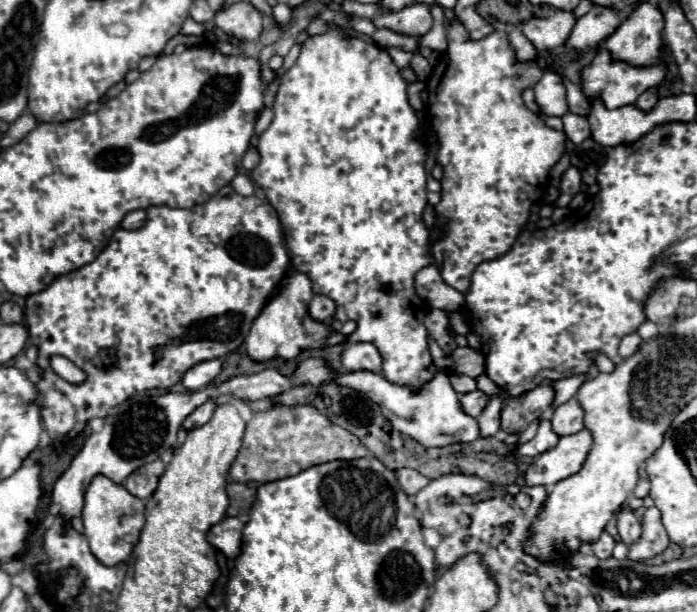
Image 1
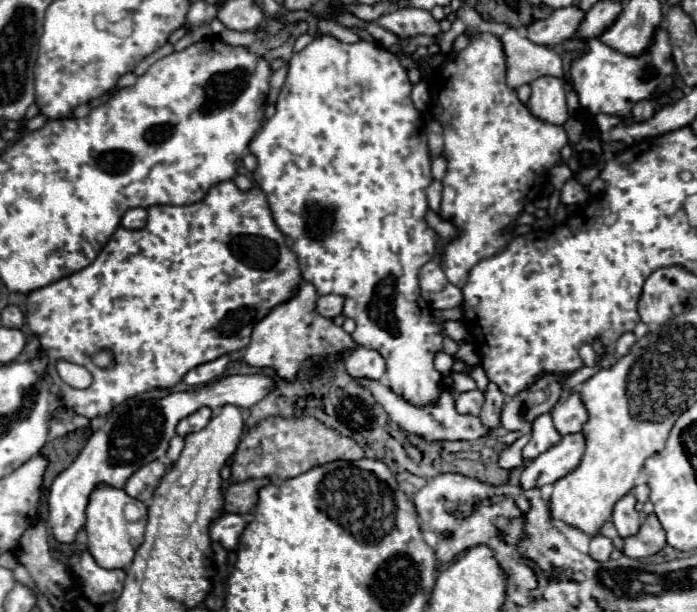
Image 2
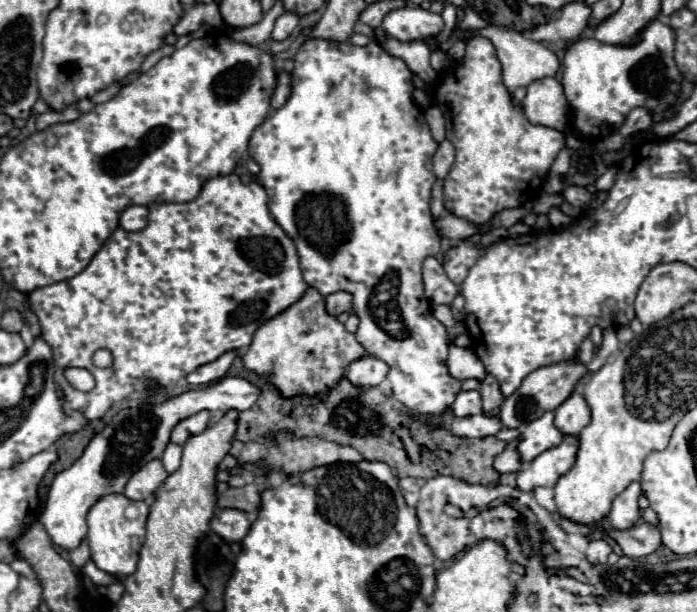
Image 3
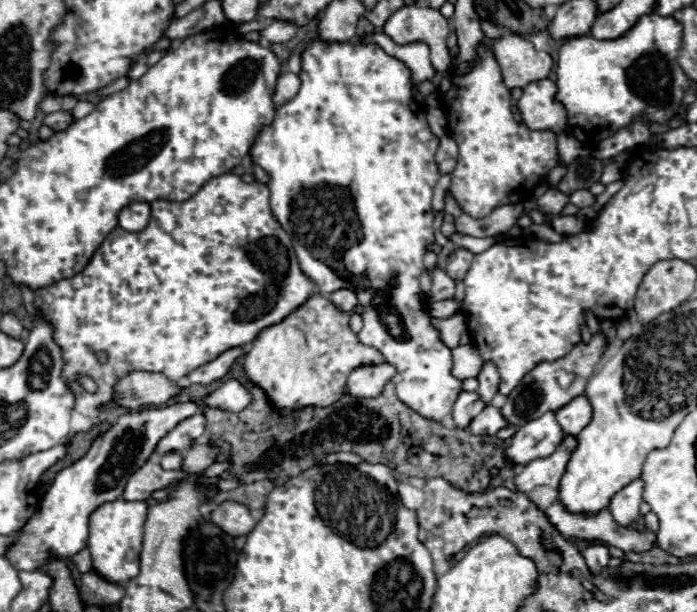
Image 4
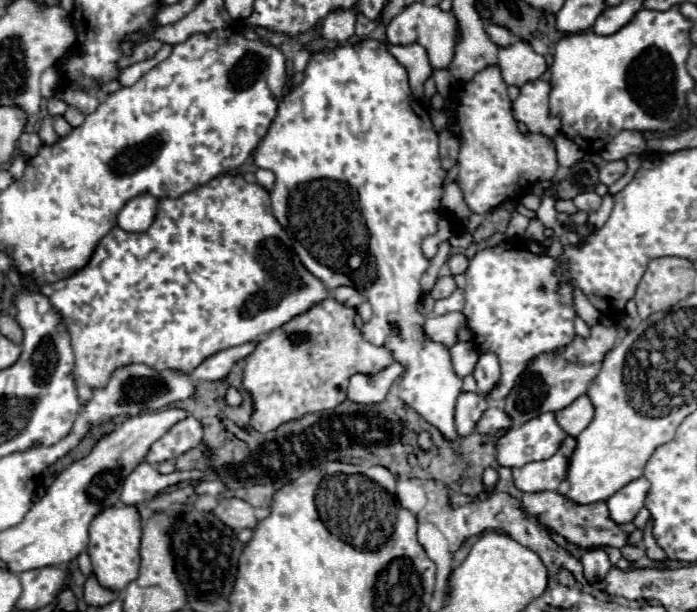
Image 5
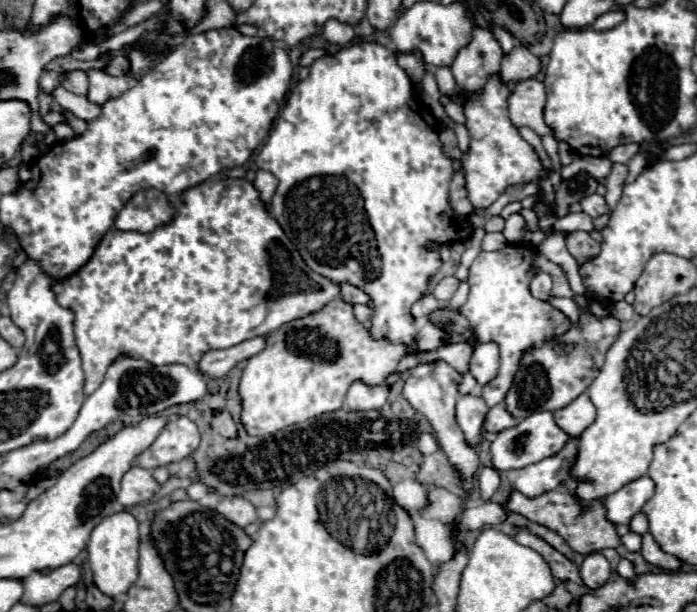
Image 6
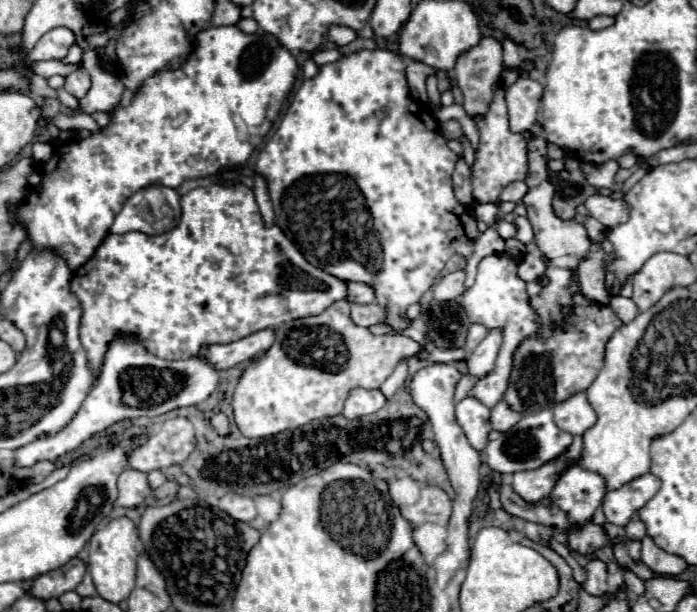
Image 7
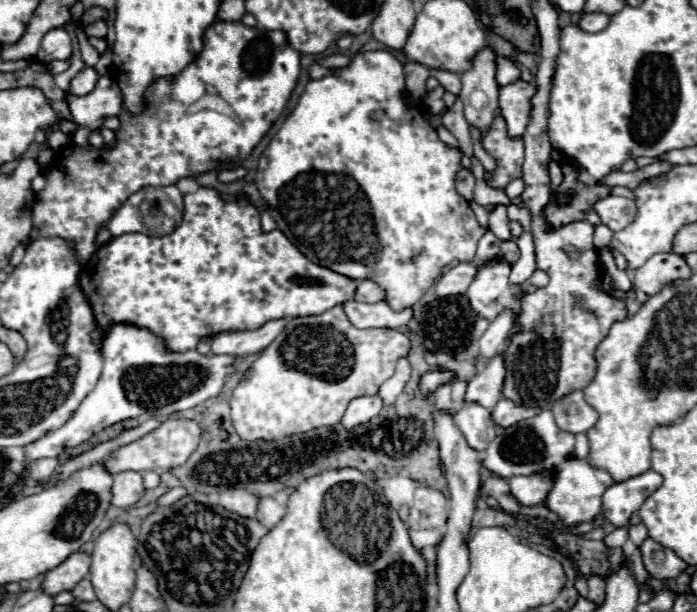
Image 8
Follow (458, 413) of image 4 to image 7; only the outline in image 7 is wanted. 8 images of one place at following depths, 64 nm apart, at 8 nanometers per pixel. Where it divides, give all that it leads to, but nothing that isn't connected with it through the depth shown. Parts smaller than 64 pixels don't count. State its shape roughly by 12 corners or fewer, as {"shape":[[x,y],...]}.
{"shape":[[468,396],[456,404],[456,420],[468,442],[484,450],[490,408]]}

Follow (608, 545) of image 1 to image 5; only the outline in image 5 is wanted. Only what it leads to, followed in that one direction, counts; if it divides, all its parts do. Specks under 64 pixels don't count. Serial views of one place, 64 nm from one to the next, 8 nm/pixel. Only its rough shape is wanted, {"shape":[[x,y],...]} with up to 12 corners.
{"shape":[[602,548],[582,556],[588,582],[604,578],[612,568]]}

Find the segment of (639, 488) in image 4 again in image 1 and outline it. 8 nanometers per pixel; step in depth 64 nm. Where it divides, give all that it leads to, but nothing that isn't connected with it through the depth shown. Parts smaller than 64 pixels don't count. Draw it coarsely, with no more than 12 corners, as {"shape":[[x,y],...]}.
{"shape":[[628,506],[618,514],[618,534],[626,546],[642,534]]}

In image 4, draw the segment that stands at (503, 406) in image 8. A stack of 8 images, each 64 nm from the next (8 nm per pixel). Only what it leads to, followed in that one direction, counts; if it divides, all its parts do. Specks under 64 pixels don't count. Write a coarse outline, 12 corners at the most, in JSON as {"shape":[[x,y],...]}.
{"shape":[[486,406],[468,424],[474,436],[496,434],[508,422],[498,408]]}

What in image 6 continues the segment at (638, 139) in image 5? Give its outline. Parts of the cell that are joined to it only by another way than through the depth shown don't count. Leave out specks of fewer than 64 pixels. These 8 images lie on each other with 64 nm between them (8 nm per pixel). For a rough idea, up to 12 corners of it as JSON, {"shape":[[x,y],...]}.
{"shape":[[620,144],[607,154],[608,160],[628,164],[642,148],[638,144]]}

